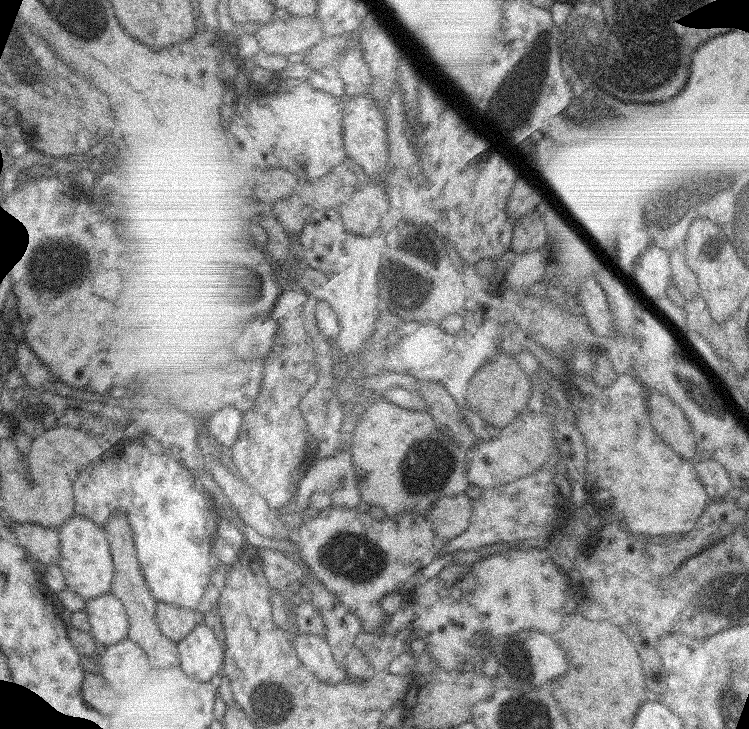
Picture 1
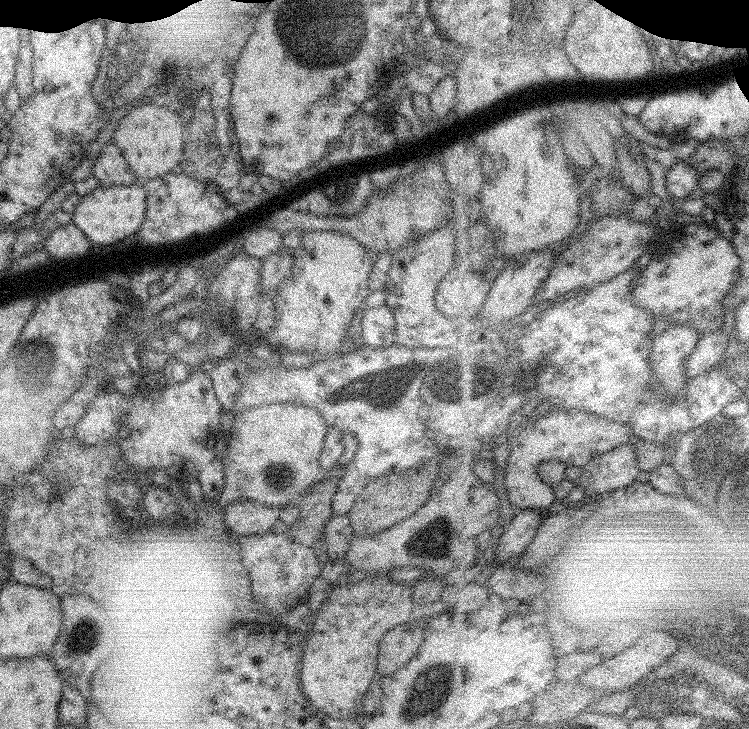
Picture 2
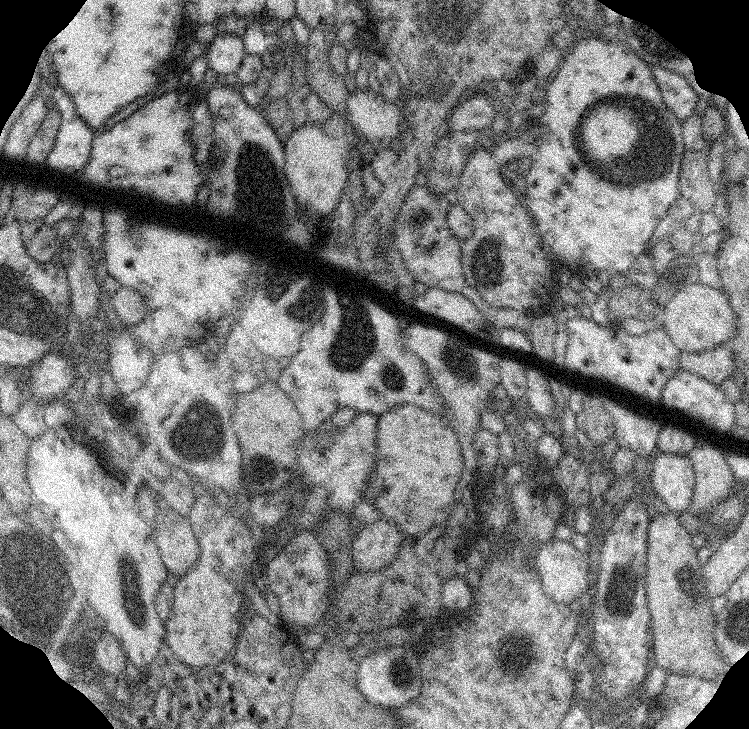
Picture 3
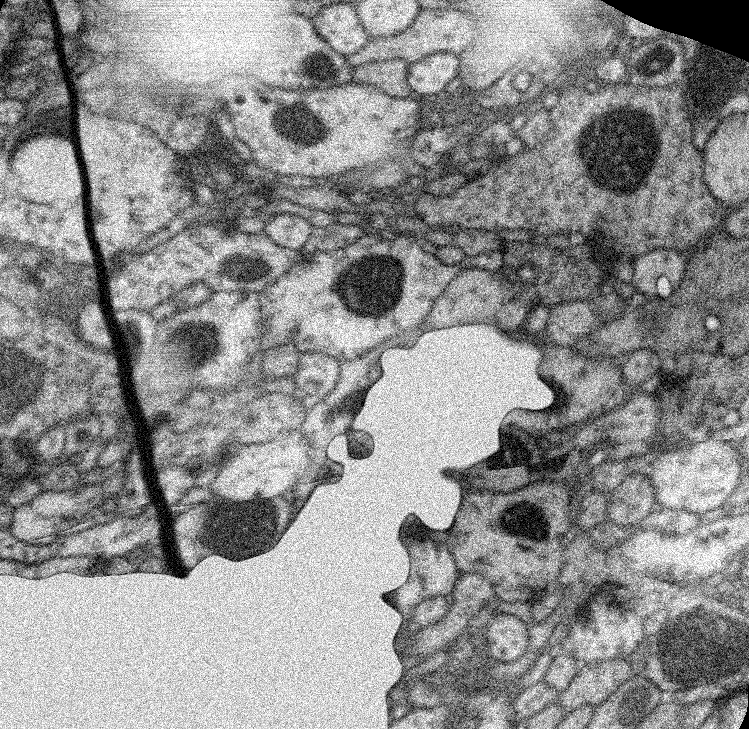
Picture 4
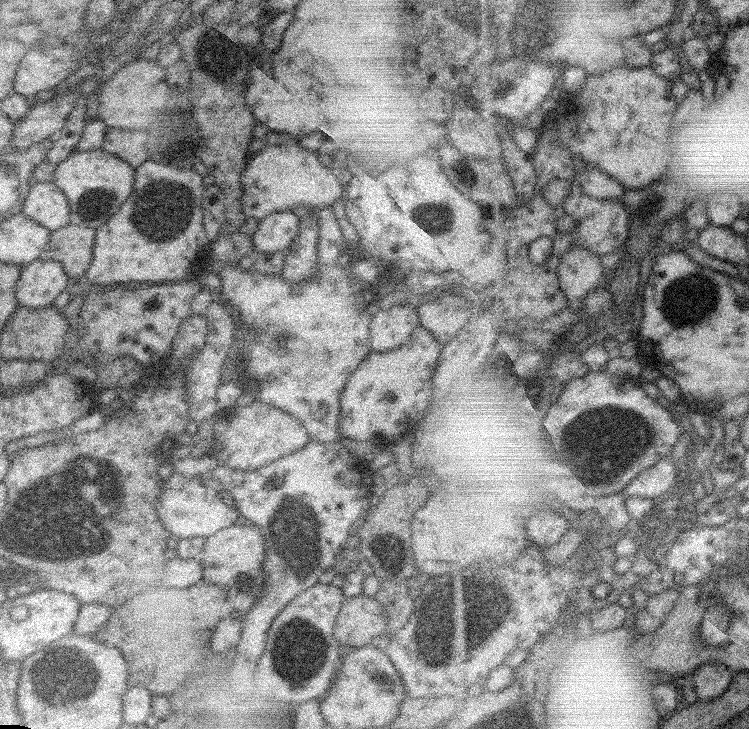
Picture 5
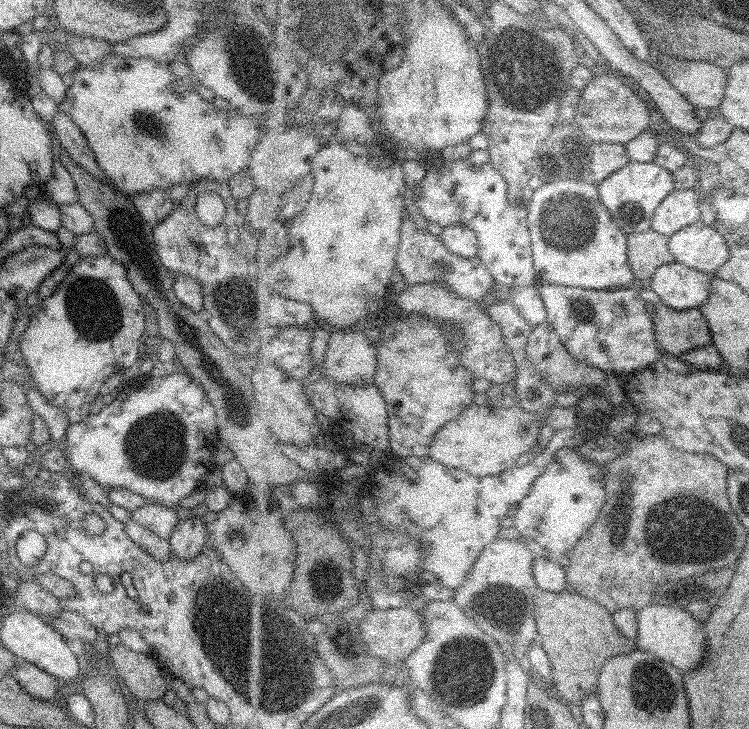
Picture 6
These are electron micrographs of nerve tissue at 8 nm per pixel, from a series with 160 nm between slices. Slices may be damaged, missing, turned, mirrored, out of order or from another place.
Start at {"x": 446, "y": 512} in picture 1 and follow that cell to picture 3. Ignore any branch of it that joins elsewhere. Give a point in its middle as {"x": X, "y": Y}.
{"x": 377, "y": 548}

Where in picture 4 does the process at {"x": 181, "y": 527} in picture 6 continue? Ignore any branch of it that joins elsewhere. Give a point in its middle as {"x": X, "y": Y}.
{"x": 508, "y": 635}

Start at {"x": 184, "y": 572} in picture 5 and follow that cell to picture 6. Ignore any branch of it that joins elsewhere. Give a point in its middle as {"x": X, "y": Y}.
{"x": 552, "y": 576}

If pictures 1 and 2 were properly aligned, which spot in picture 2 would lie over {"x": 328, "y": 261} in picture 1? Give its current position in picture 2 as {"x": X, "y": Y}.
{"x": 398, "y": 269}

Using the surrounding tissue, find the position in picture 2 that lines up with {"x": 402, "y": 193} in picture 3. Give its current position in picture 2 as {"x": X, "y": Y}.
{"x": 444, "y": 184}

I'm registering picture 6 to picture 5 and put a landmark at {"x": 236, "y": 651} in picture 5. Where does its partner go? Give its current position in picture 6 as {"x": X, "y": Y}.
{"x": 519, "y": 660}

